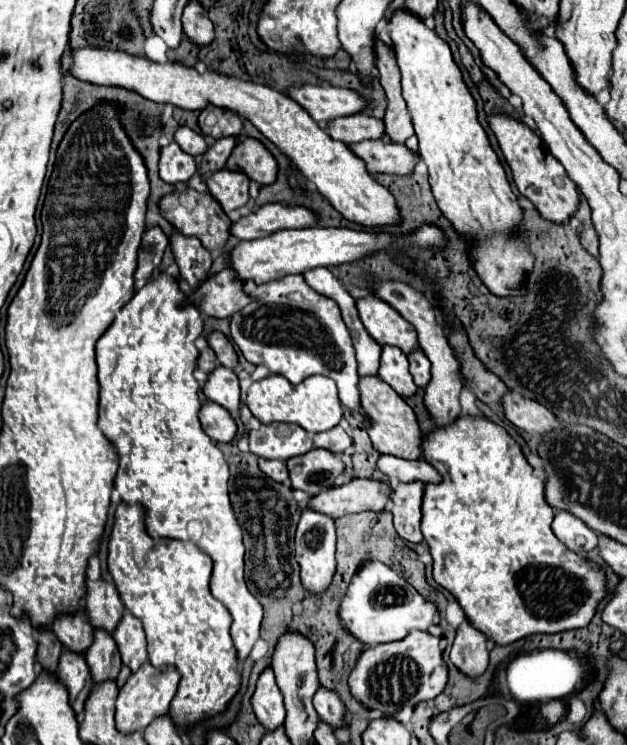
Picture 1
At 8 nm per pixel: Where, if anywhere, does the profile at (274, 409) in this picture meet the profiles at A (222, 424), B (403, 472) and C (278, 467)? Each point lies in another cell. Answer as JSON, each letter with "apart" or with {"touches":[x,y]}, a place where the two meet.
{"A":"apart","B":"apart","C":"apart"}

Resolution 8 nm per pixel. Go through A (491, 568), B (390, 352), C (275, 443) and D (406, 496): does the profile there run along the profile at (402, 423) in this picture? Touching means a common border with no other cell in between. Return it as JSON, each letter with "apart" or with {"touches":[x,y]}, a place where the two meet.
{"A":{"touches":[421,447]},"B":{"touches":[391,387]},"C":"apart","D":"apart"}

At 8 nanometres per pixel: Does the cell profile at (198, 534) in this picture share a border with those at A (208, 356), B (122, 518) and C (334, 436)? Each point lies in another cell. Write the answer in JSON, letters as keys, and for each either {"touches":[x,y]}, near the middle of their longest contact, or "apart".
{"A":{"touches":[197,358]},"B":{"touches":[211,570]},"C":"apart"}

